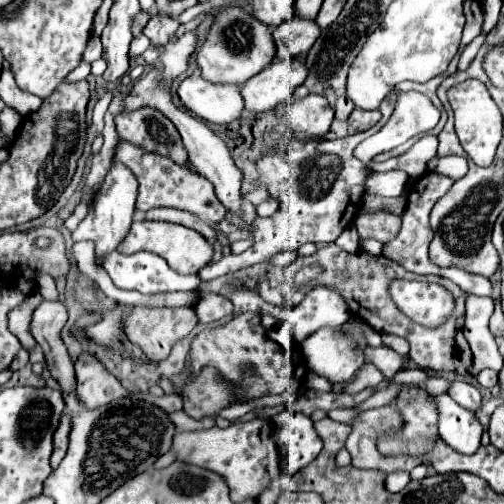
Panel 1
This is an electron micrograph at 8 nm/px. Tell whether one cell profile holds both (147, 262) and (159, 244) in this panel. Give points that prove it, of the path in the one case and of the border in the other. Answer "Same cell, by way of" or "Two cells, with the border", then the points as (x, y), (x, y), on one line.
Two cells, with the border (118, 250), (119, 253), (124, 253), (125, 255), (132, 255), (141, 251), (155, 253), (159, 257), (164, 257), (177, 273), (187, 275)

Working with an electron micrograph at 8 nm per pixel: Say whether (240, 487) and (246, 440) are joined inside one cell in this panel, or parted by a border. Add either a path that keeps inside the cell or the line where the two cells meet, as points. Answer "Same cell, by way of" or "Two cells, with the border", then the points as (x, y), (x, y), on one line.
Same cell, by way of (239, 463)

